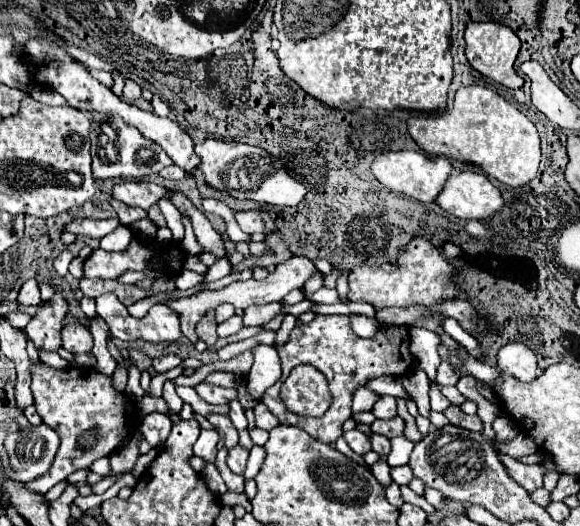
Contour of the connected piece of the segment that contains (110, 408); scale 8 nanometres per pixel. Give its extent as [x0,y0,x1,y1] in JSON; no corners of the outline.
[27,365,133,493]

